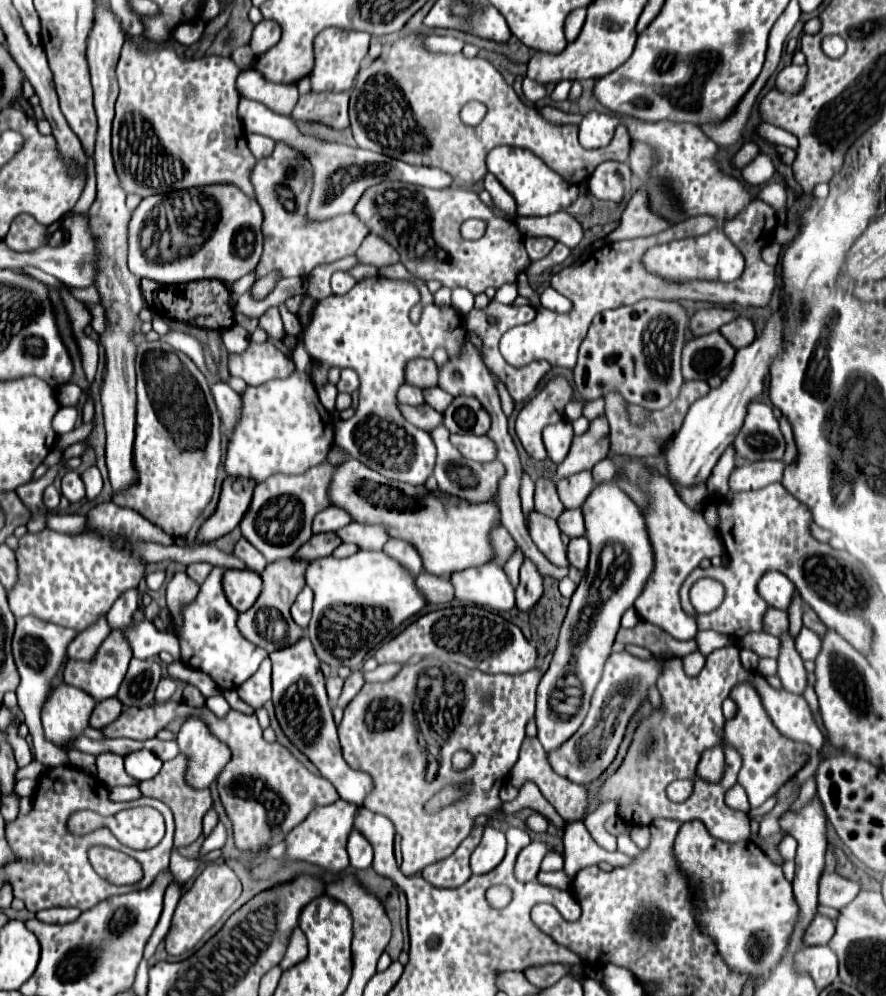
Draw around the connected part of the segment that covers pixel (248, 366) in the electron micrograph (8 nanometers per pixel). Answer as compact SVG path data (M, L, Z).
M274 342L250 344L244 354L230 356L228 368L232 376L242 378L248 386L260 386L274 378L288 378L294 372L294 364Z

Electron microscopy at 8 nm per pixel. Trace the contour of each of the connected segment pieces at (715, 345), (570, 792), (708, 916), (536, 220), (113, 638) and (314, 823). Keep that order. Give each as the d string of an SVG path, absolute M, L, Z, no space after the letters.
M720 332L698 336L682 350L682 374L686 380L708 380L732 366L736 348Z
M526 738L526 740L524 740L522 750L520 750L520 758L518 758L518 762L514 764L509 774L509 783L517 789L520 789L526 780L536 782L536 786L540 788L542 796L556 808L556 812L558 812L564 820L580 820L580 818L584 818L584 810L586 810L586 806L588 806L586 788L580 786L580 784L570 782L568 778L558 776L558 774L550 768L548 754L546 754L544 748L540 746L538 738Z
M700 820L682 824L674 842L674 852L682 870L688 870L692 882L702 886L696 888L698 920L716 940L726 964L756 976L756 980L766 976L782 958L798 916L792 884L784 878L782 866L772 862L750 840L726 844L708 836Z
M556 212L550 216L530 216L530 218L518 216L516 224L524 236L548 236L554 238L556 242L566 244L570 250L574 250L584 238L580 222L566 212Z
M112 632L106 642L102 642L102 646L98 648L96 656L90 660L90 662L66 662L66 668L64 668L64 680L66 684L72 684L80 690L86 690L96 702L102 702L106 698L112 698L116 696L122 680L124 680L124 674L128 670L128 662L132 658L132 652L128 650L130 646L124 642L122 634L118 632Z
M336 800L334 804L328 804L324 808L322 806L314 808L302 824L298 824L294 830L290 830L286 834L284 858L292 860L292 862L318 864L324 872L330 872L330 874L344 872L350 866L348 854L346 854L346 840L348 840L348 834L352 830L354 816L356 816L356 806L348 804L344 800Z

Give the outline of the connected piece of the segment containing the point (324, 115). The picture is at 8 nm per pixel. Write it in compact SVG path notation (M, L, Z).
M306 92L298 98L292 116L338 128L336 118L348 118L348 92Z

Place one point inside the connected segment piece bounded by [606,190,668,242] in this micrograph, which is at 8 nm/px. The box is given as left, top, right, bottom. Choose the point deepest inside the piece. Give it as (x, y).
(637, 220)

